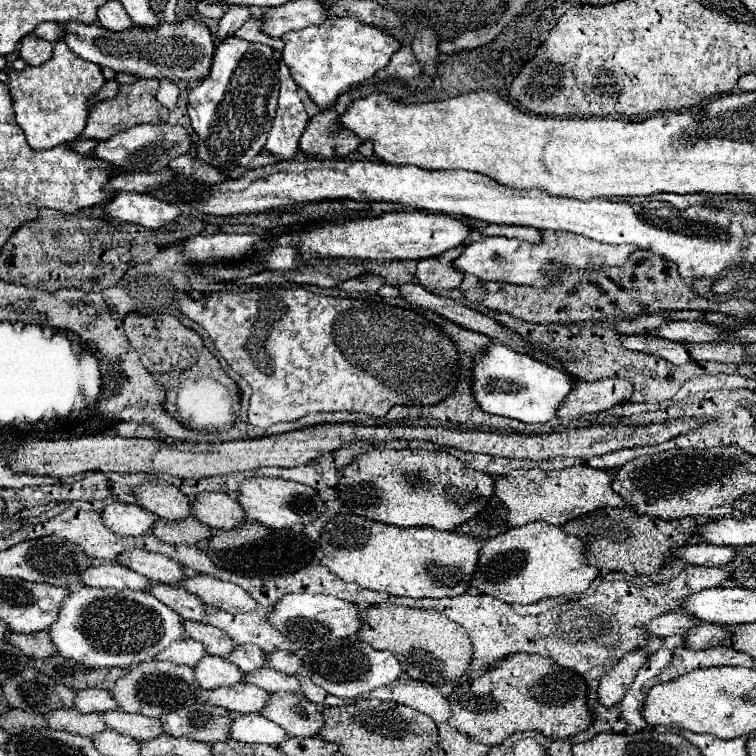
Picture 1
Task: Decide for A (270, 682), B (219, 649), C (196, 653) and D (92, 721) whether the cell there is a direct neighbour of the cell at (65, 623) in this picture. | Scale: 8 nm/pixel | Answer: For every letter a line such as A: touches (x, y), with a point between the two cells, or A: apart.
A: apart
B: touches (183, 627)
C: touches (169, 645)
D: apart

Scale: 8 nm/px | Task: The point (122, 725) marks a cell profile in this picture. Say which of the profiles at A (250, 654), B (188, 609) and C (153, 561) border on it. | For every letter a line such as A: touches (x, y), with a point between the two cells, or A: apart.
A: apart
B: apart
C: apart

